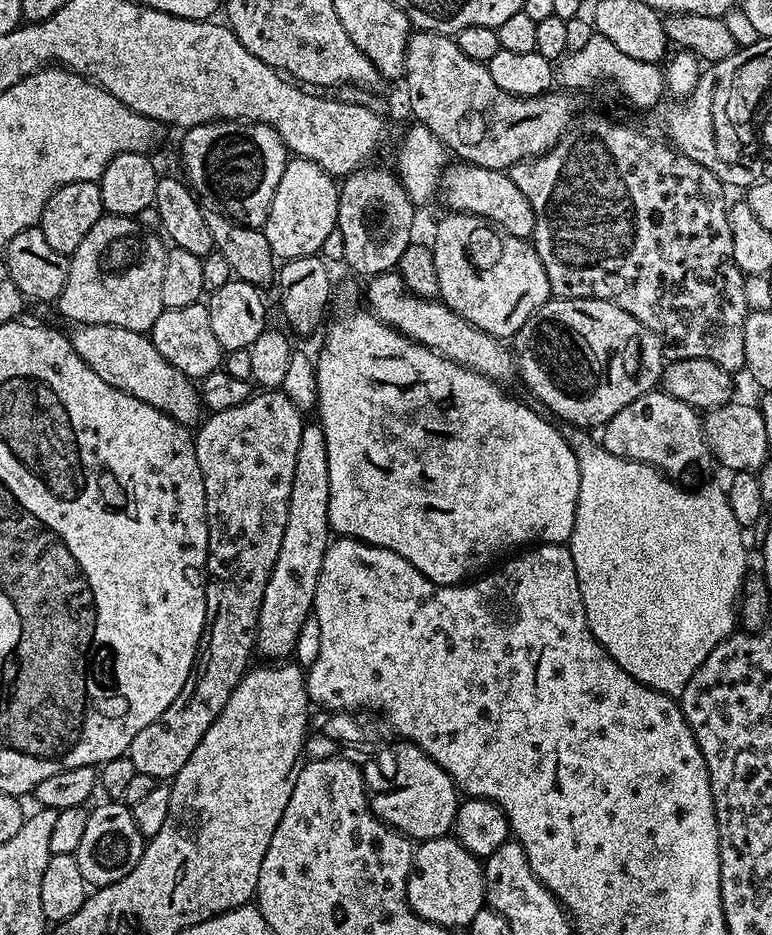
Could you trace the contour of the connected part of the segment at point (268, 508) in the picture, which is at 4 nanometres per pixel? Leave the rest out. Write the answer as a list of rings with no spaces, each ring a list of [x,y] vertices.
[[[260,390],[242,402],[242,406],[230,406],[230,410],[211,413],[195,429],[196,457],[204,479],[204,501],[208,515],[204,633],[200,639],[200,651],[196,653],[196,665],[188,676],[186,686],[182,686],[178,698],[174,698],[174,702],[170,702],[170,706],[166,706],[166,710],[162,710],[162,714],[150,722],[150,726],[146,726],[146,730],[136,735],[126,753],[133,760],[137,772],[150,774],[158,782],[171,781],[178,770],[186,766],[190,754],[194,754],[194,746],[202,742],[202,734],[206,734],[214,718],[222,714],[230,694],[250,667],[248,659],[254,656],[262,594],[266,594],[266,582],[270,582],[270,574],[282,546],[282,534],[286,530],[294,462],[298,458],[298,442],[302,442],[305,423],[300,409],[290,402],[290,398],[286,398],[283,390]]]

